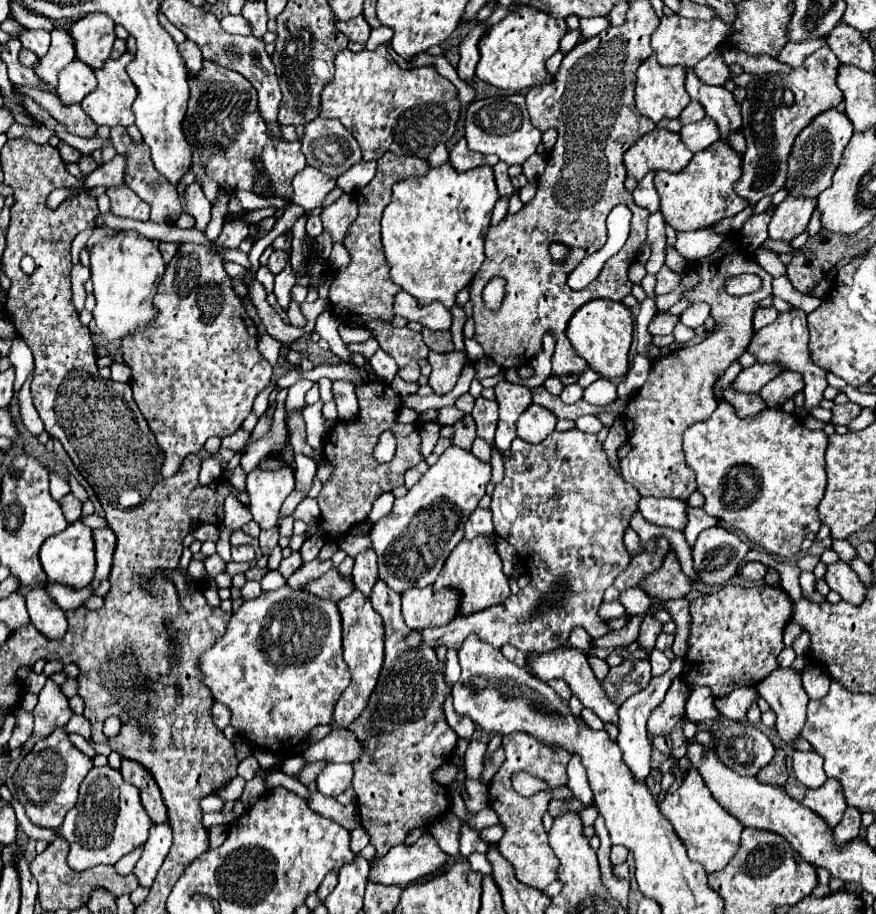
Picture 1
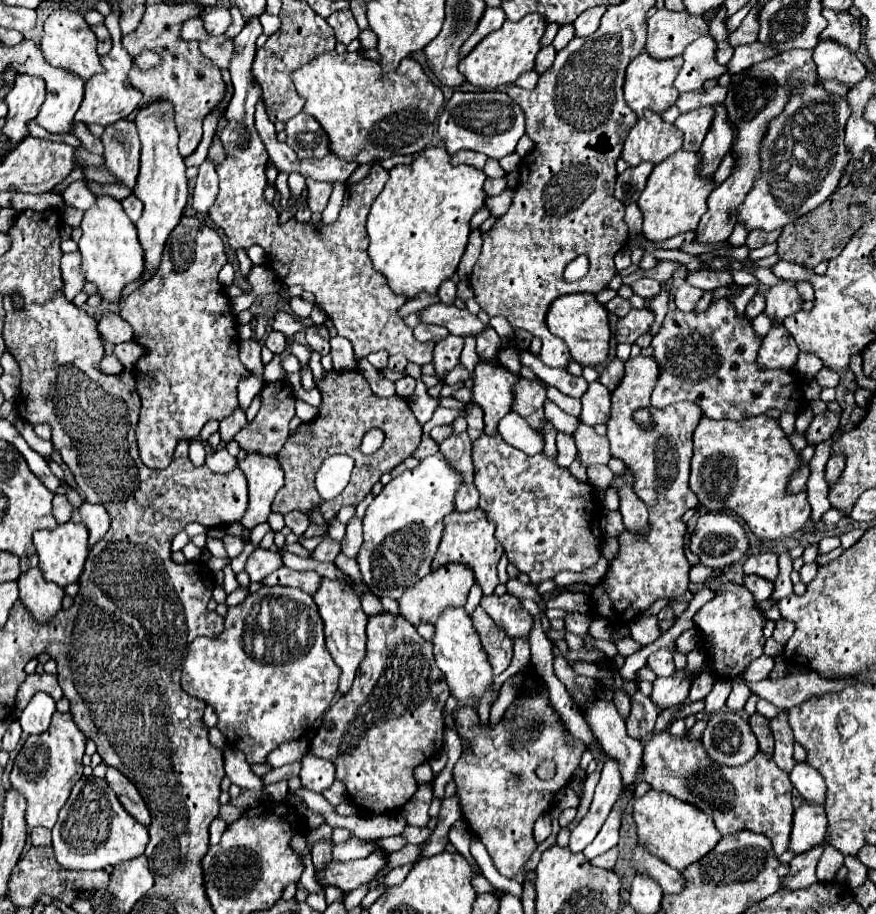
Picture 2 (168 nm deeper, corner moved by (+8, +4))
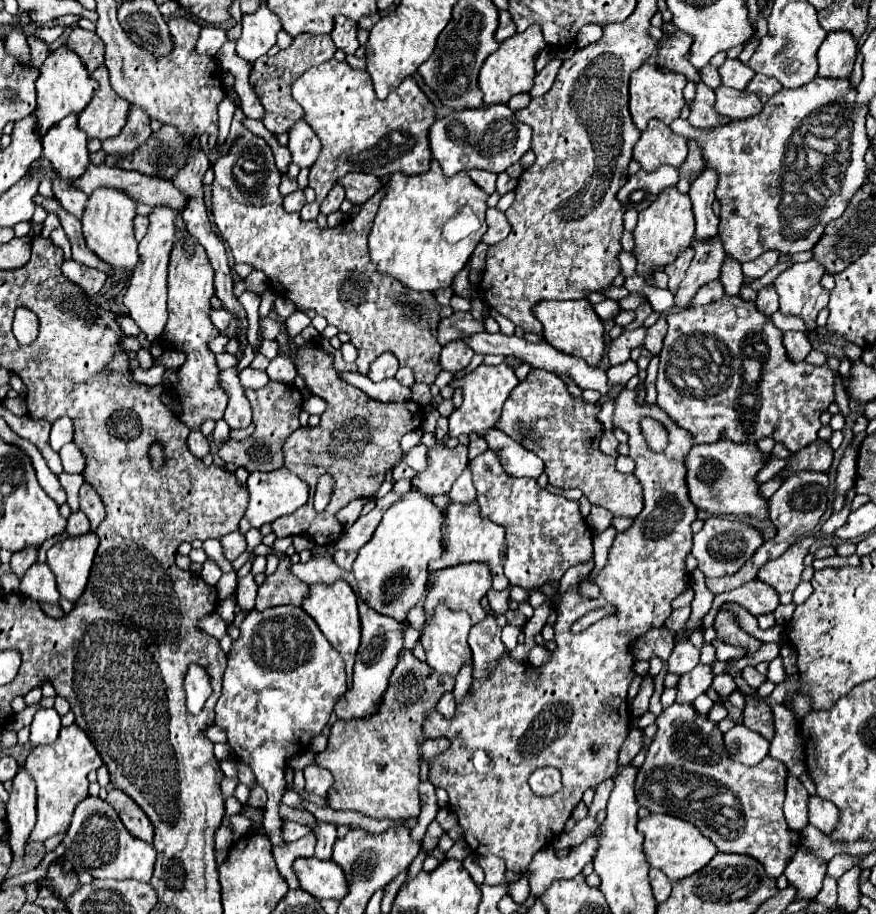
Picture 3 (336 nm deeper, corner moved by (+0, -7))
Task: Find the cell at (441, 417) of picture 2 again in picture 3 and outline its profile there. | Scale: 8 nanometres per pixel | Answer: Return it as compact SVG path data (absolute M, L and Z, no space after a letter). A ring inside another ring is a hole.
M480 364L476 370L468 372L464 378L454 380L454 386L462 390L462 406L450 414L450 436L460 436L460 434L472 434L478 432L480 436L492 428L502 412L502 404L506 402L508 394L512 388L518 384L518 378L514 374L514 368L508 364L498 364L498 366L486 366Z

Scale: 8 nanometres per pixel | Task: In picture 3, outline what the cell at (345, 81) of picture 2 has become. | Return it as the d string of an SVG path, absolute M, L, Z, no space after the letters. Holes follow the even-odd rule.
M332 58L306 70L292 84L292 96L304 108L304 120L322 142L320 156L310 168L310 188L316 192L318 202L322 202L332 186L348 172L368 172L376 176L402 172L412 176L430 168L432 156L426 144L426 128L430 128L436 116L434 106L412 76L402 80L386 100L378 100L368 72Z

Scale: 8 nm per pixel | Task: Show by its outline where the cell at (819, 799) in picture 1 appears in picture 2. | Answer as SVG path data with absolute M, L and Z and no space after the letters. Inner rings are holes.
M802 801L800 807L794 811L790 849L794 853L804 853L806 849L812 849L818 841L824 839L826 825L828 825L828 817L824 805Z

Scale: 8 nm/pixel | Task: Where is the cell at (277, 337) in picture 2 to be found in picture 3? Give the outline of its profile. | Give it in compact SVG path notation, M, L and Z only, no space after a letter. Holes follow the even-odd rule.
M276 356L266 368L266 372L270 380L284 382L284 384L294 384L294 378L296 378L296 368L288 356Z

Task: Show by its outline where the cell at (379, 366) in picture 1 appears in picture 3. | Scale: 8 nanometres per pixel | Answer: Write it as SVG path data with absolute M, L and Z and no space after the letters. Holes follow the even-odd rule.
M384 352L380 354L372 364L370 364L370 370L368 370L368 378L372 382L380 382L380 380L386 380L386 378L392 378L398 370L398 360L394 358L394 354L390 352Z

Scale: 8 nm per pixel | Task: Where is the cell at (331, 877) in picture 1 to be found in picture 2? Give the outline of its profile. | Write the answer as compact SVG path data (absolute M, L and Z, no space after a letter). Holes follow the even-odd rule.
M326 843L314 845L314 849L312 849L312 863L314 863L314 867L318 871L322 871L322 869L328 867L330 861L332 861L332 845L326 845Z

